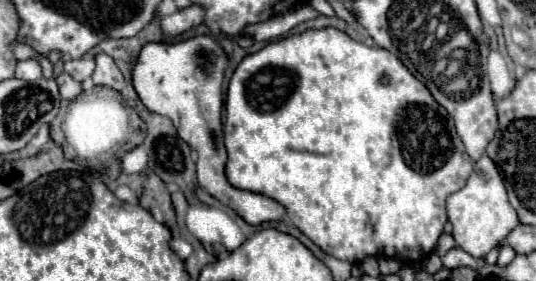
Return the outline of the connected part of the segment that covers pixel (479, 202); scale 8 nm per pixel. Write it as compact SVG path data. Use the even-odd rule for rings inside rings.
M486 154L480 156L480 160L476 160L466 186L450 194L450 198L446 200L446 210L448 210L448 220L454 226L452 236L456 232L456 246L472 254L476 260L484 258L492 248L502 244L506 236L520 224L516 210L508 202L502 176L498 174L494 162Z

